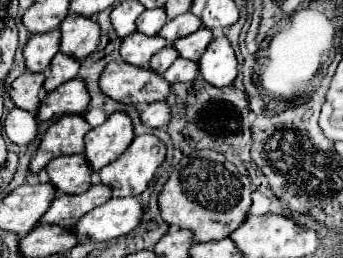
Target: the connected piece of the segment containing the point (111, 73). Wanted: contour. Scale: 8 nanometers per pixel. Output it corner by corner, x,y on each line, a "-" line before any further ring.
112,61
100,77
100,89
126,105
166,101
170,97
170,87
172,85
162,75
152,73
152,69
138,69
126,61

